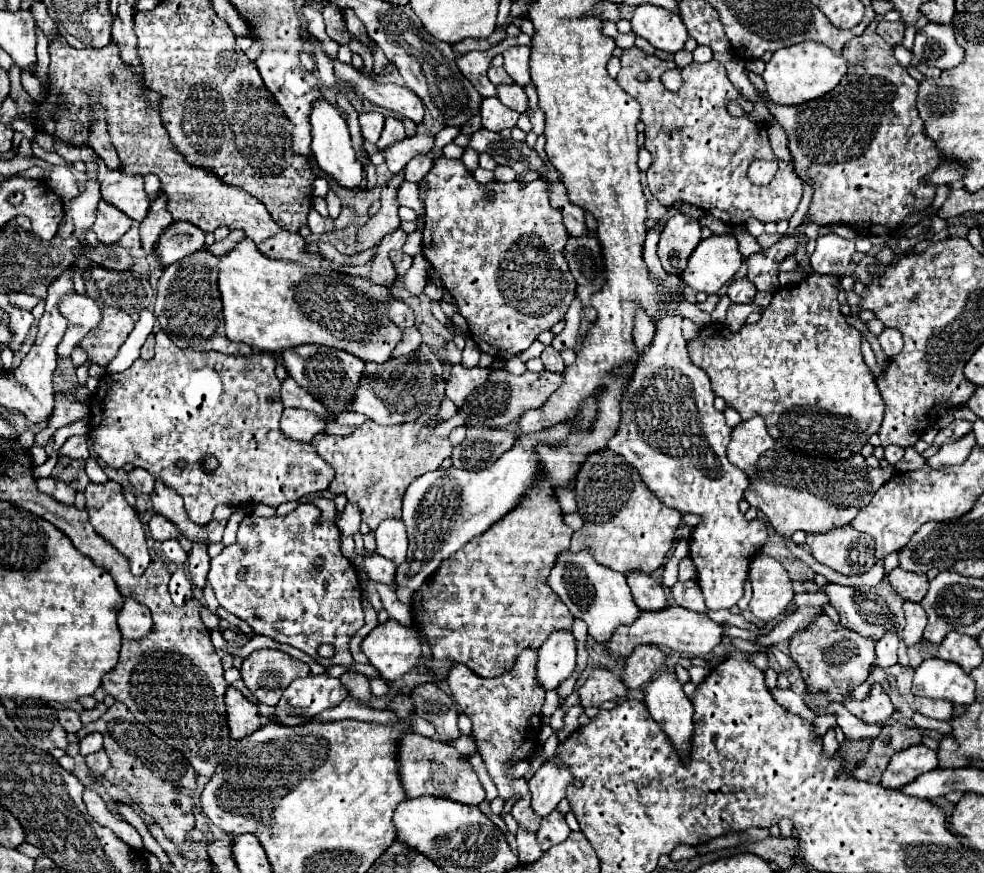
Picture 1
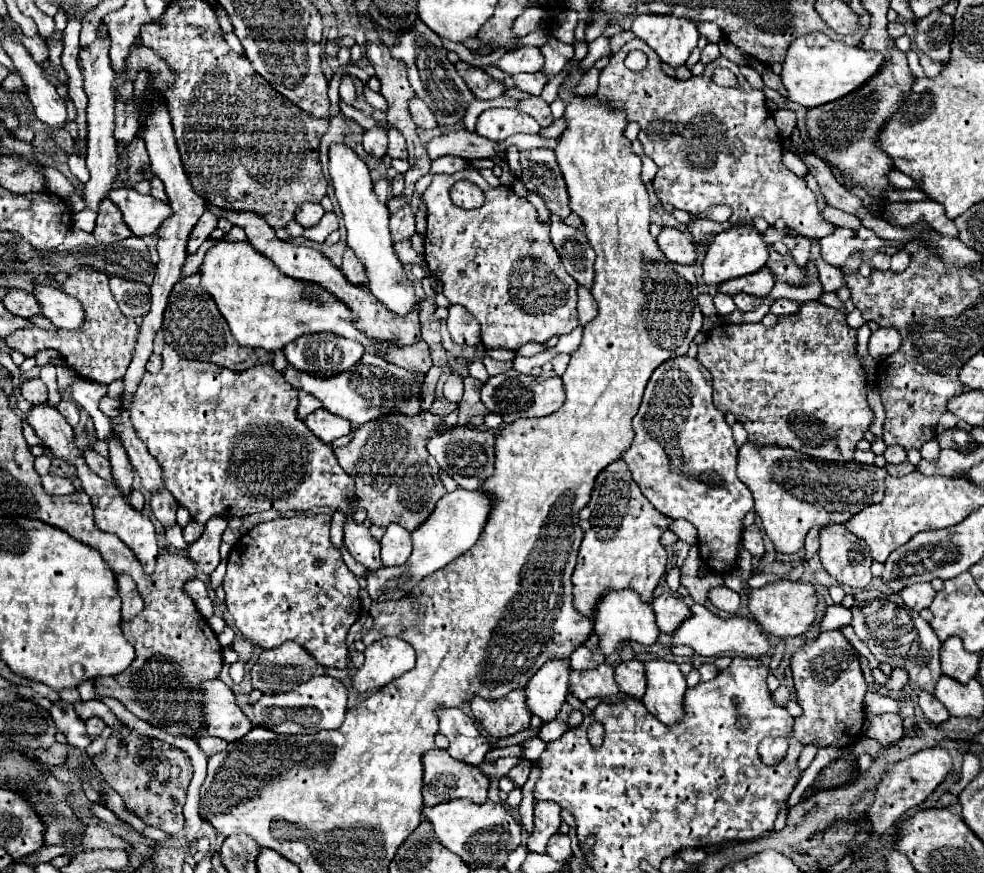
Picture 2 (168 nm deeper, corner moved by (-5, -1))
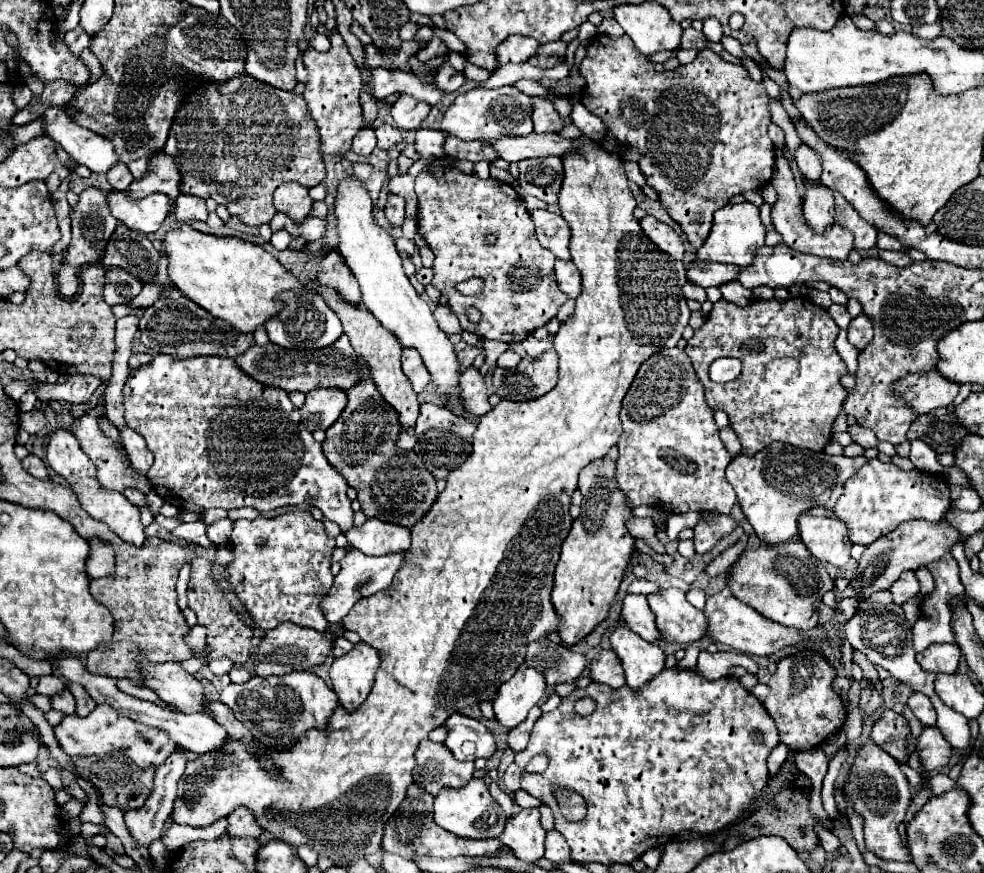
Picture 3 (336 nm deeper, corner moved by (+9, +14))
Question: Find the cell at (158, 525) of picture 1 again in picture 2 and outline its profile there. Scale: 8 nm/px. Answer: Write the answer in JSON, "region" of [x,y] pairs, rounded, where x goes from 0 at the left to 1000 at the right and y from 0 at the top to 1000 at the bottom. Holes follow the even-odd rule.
{"region":[[[165,559],[165,564],[157,566],[152,573],[154,580],[154,589],[165,598],[167,605],[179,603],[179,584],[181,584],[181,575],[177,573],[177,568],[173,568],[173,564],[169,559]]]}

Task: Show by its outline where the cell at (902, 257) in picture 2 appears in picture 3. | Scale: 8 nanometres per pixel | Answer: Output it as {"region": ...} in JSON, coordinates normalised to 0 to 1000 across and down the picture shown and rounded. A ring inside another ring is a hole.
{"region":[[[892,288],[892,294],[911,306],[921,306],[927,301],[927,294],[921,290],[915,290],[915,288]]]}

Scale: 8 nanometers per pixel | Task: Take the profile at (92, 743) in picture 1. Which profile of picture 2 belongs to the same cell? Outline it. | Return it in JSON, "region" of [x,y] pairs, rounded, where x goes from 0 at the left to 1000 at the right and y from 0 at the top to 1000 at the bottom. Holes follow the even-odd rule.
{"region":[[[89,822],[87,825],[87,834],[89,834],[89,843],[91,843],[91,848],[98,848],[102,841],[104,841],[104,836],[108,834],[108,829],[102,825],[102,822]]]}

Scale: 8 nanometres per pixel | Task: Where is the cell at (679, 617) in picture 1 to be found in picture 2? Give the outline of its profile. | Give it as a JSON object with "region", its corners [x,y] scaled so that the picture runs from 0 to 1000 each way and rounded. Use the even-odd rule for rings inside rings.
{"region":[[[705,692],[701,696],[701,706],[685,722],[685,726],[671,726],[669,735],[675,740],[687,740],[687,738],[695,738],[701,740],[707,749],[711,751],[730,751],[734,747],[750,747],[754,751],[774,751],[774,749],[783,749],[783,738],[776,729],[776,724],[762,712],[760,708],[752,708],[752,706],[744,706],[744,708],[734,708],[730,703],[726,703],[724,699],[720,699],[713,692]]]}

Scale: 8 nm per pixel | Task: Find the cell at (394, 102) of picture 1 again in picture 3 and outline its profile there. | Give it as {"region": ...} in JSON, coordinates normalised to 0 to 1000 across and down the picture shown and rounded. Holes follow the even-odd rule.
{"region":[[[407,109],[404,118],[398,123],[398,136],[404,148],[427,148],[429,139],[437,129],[437,118],[425,116],[419,109]]]}

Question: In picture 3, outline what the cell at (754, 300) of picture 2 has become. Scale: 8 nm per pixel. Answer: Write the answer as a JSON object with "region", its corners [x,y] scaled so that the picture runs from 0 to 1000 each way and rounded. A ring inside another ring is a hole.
{"region":[[[748,322],[736,324],[736,326],[732,329],[732,333],[734,333],[734,338],[736,338],[736,342],[738,342],[740,347],[746,347],[746,349],[750,349],[750,352],[758,352],[758,349],[766,342],[764,333],[762,333],[762,331],[756,331],[754,326],[748,326]]]}

